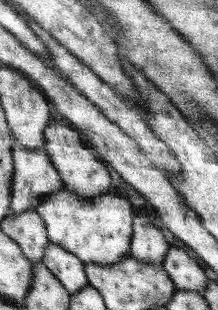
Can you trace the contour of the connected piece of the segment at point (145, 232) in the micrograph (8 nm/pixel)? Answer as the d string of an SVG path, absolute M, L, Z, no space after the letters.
M138 211L135 216L135 234L131 236L132 257L146 264L161 265L169 247L161 229Z

